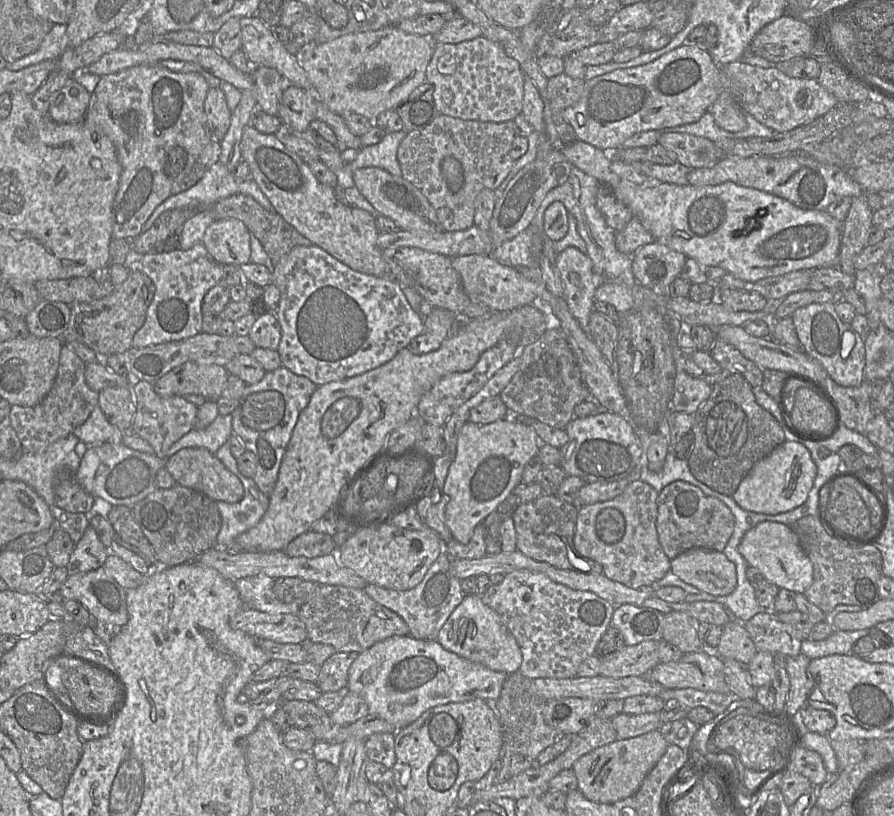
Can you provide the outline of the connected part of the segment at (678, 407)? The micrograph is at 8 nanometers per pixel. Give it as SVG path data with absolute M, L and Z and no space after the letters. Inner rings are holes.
M678 371L674 380L671 410L694 414L709 398L712 385Z

